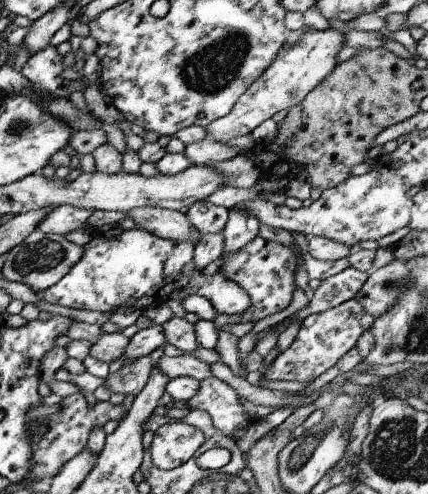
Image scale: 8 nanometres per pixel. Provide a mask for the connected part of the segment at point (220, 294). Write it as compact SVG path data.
M127 224L116 236L91 237L82 246L81 256L72 268L53 286L37 294L49 304L112 314L119 306L131 306L140 311L159 306L165 303L173 290L184 290L188 295L197 295L209 301L217 315L225 314L229 317L245 312L250 304L247 293L217 271L206 276L200 270L194 270L193 249L191 241L164 239Z

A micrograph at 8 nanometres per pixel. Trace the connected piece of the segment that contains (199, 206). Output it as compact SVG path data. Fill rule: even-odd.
M207 200L194 202L184 213L187 222L201 235L221 231L227 218L227 209Z

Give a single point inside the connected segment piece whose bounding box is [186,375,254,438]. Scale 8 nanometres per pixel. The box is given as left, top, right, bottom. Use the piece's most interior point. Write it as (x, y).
(215, 397)

